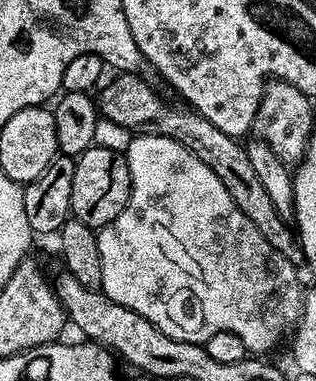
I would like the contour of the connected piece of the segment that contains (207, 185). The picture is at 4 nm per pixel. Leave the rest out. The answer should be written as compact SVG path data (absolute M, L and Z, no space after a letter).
M133 135L126 155L132 183L128 204L122 210L122 214L118 214L118 218L111 220L96 234L98 254L102 258L103 292L114 302L134 310L134 314L142 314L142 318L146 318L154 326L158 326L158 330L162 330L162 334L170 334L170 338L178 338L182 342L204 344L210 338L214 338L214 334L233 332L238 334L238 338L242 338L246 347L250 347L252 345L252 227L254 227L254 222L250 222L250 218L246 218L246 214L242 214L242 210L238 210L234 198L230 198L230 190L226 190L226 186L222 186L218 174L214 174L214 170L210 170L210 166L206 166L206 162L194 158L194 154L190 154L190 150L186 150L186 146L174 142L174 138Z

